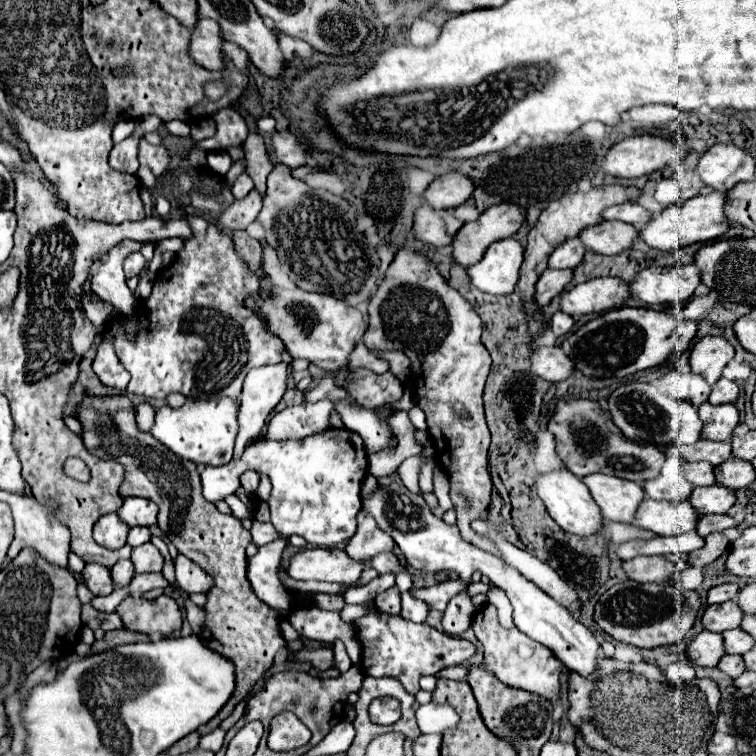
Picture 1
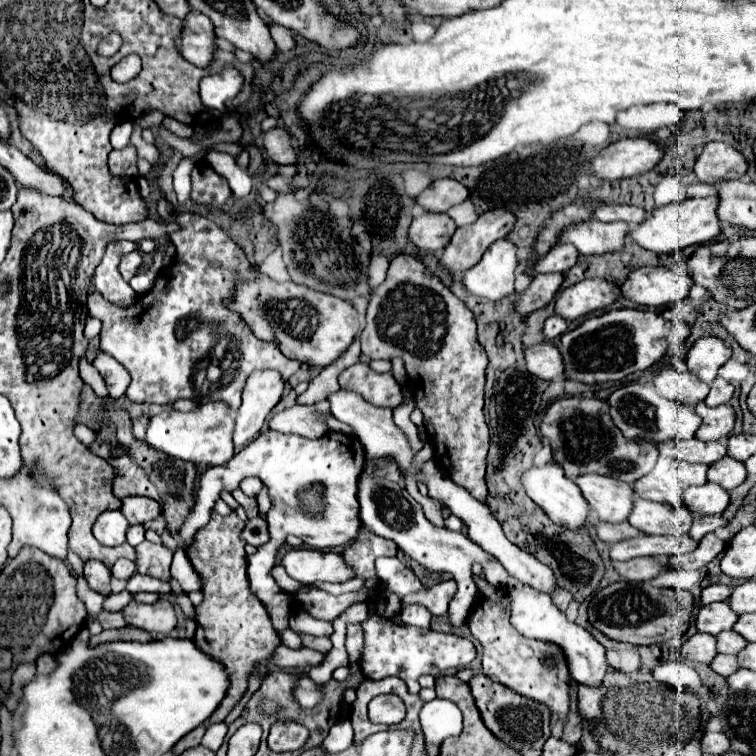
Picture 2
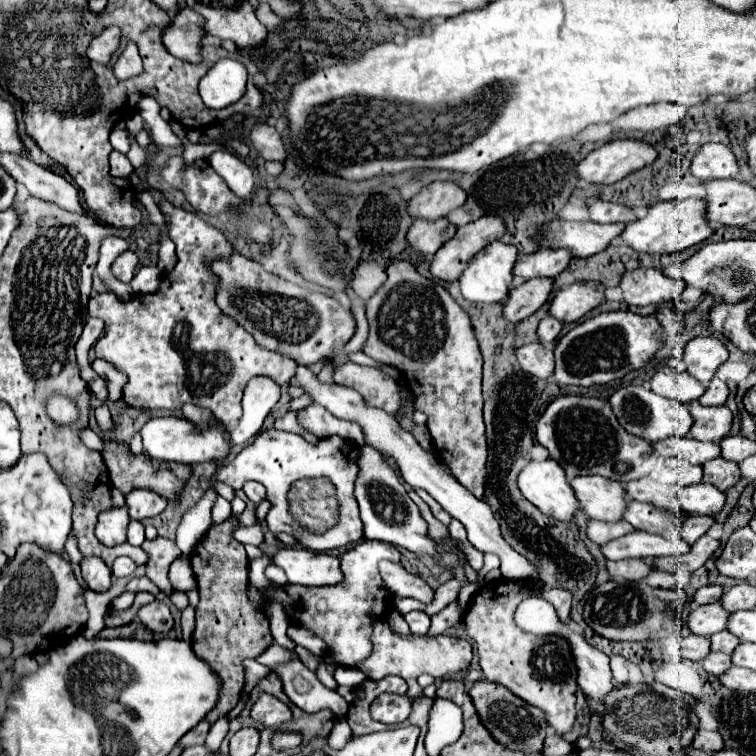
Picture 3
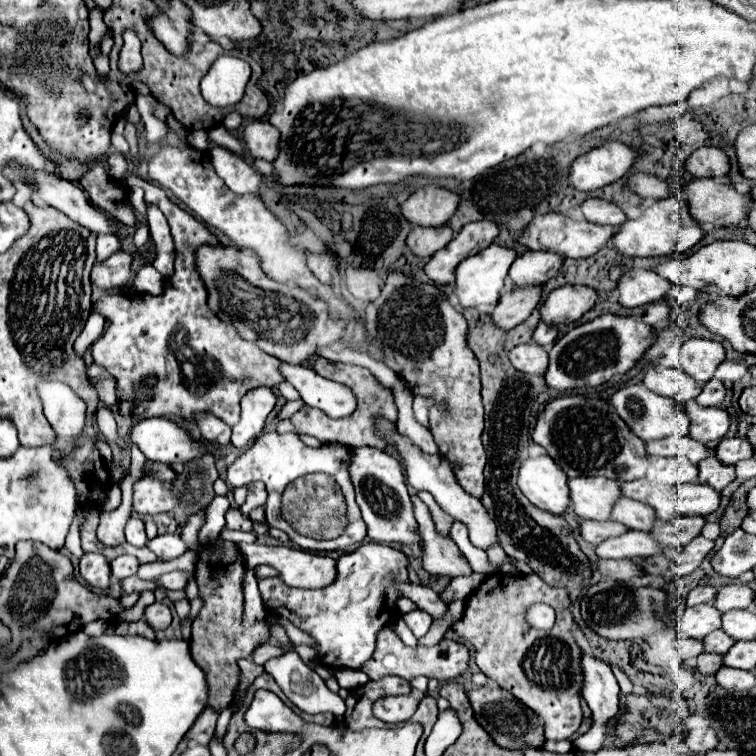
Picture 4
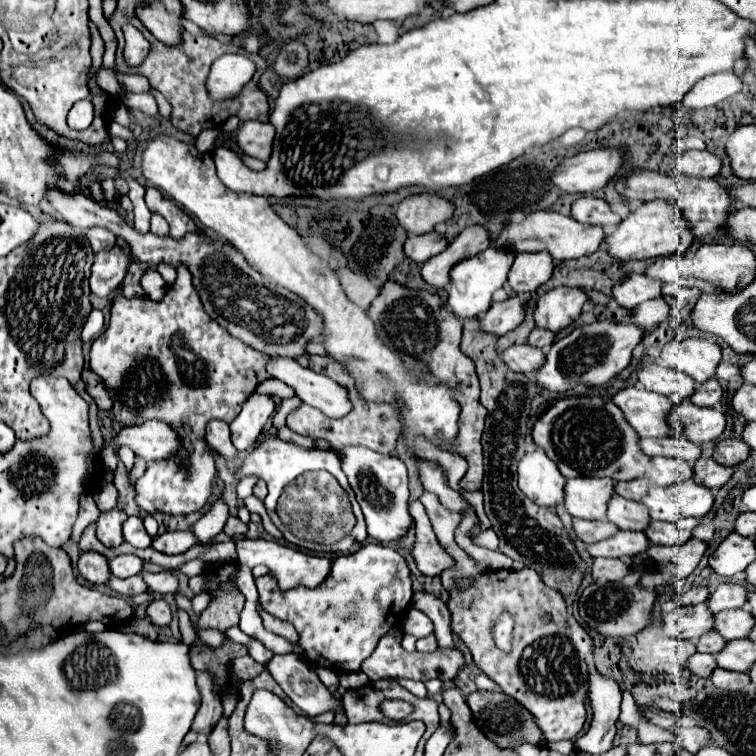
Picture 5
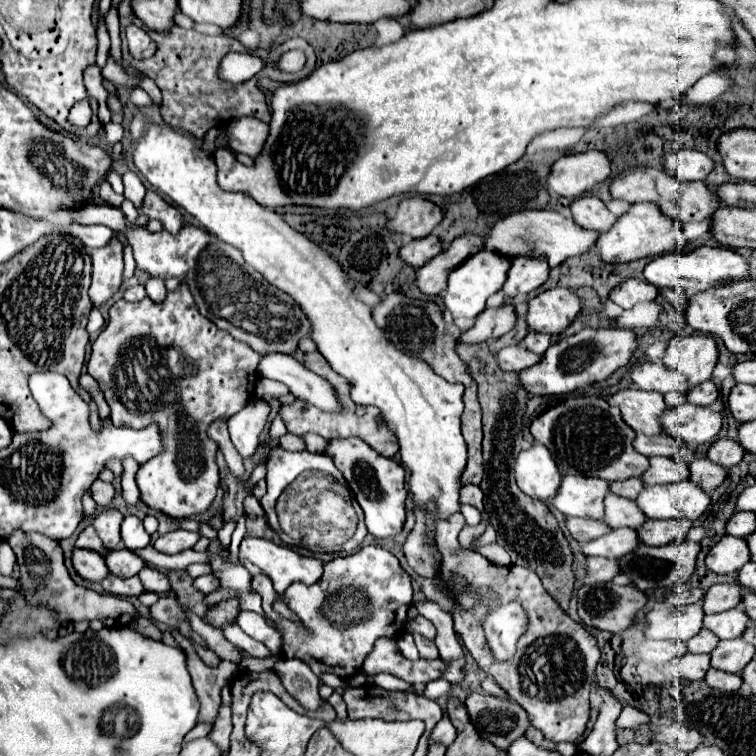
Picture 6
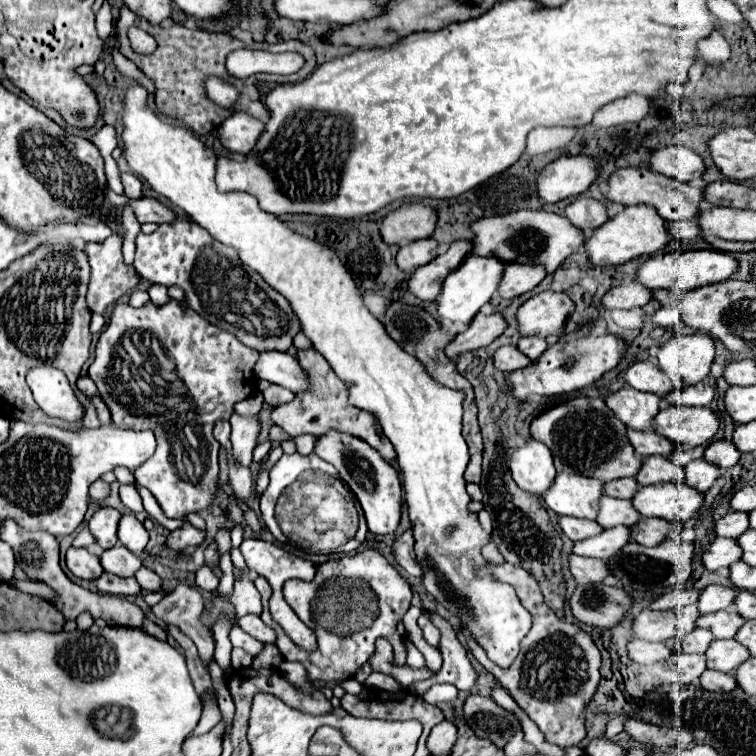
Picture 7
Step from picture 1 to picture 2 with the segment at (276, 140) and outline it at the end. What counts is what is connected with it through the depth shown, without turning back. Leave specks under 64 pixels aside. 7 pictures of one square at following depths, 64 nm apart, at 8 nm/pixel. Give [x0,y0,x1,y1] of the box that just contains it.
[264,128,296,164]

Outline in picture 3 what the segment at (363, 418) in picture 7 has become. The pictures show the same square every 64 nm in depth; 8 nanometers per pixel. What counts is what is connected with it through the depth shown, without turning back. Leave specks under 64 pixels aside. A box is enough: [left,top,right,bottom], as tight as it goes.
[298,362,400,446]

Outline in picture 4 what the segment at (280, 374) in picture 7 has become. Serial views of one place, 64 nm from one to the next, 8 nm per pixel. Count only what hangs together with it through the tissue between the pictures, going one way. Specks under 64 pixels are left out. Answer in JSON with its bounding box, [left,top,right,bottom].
[280,362,356,418]

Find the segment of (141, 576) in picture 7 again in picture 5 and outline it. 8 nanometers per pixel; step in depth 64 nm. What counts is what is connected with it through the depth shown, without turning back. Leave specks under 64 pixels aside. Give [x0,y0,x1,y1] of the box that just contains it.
[140,572,178,594]

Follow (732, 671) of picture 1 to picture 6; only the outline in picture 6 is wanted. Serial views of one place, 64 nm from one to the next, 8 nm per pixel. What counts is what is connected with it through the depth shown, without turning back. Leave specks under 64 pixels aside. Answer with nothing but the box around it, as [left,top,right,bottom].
[672,654,710,680]

